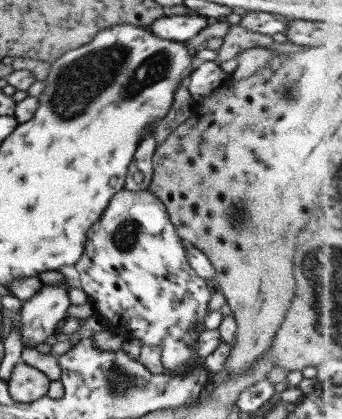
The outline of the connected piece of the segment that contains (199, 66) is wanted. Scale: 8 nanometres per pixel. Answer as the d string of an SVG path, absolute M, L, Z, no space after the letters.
M216 61L197 62L188 76L187 93L193 101L200 102L202 98L213 94L227 77Z

